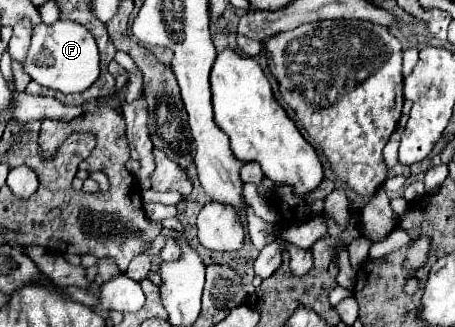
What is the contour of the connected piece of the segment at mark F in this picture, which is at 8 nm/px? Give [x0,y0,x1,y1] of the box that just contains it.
[24,19,100,93]

